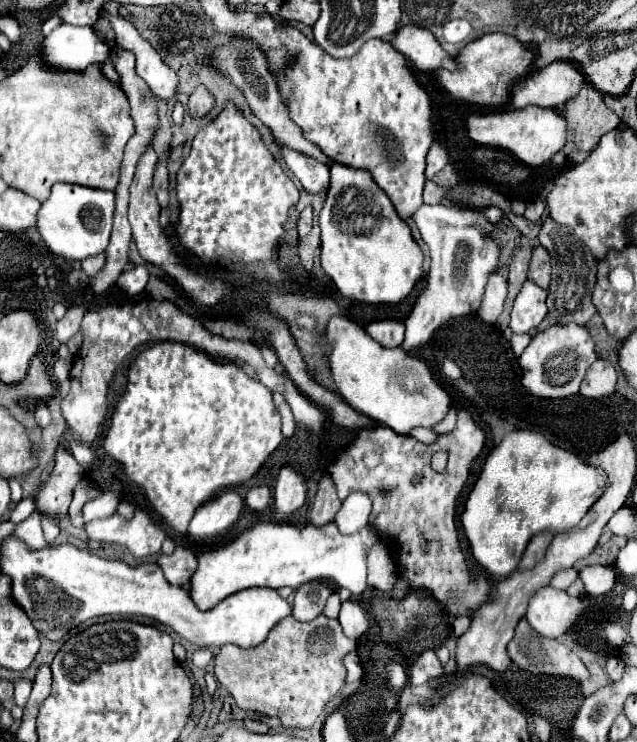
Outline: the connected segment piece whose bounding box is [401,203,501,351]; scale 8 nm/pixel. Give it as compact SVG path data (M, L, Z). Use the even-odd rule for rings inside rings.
M439 203L437 205L423 205L421 209L417 209L413 221L417 223L417 227L421 231L421 239L429 247L431 267L429 267L429 273L425 279L425 287L421 289L421 293L413 305L413 311L405 321L407 331L405 331L405 341L401 345L405 351L411 351L419 345L425 345L431 339L431 335L449 319L465 317L465 315L479 311L487 279L497 271L499 253L501 253L501 245L491 237L493 223L483 213L477 213L473 209L459 207L459 205L439 205Z

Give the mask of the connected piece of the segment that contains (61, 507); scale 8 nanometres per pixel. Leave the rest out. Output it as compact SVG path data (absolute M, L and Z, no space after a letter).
M59 447L55 455L55 465L49 473L49 479L37 489L35 505L43 517L51 517L61 521L67 515L73 487L81 479L81 465L73 459L73 455Z

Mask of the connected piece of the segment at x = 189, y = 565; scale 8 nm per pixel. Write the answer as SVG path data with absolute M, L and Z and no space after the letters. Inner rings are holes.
M177 547L171 555L159 555L157 565L163 569L165 579L171 585L179 585L179 587L187 589L187 581L189 581L191 573L195 571L197 557L189 549Z

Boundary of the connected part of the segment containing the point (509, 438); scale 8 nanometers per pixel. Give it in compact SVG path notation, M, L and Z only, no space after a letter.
M527 429L507 433L489 453L459 515L475 561L493 577L509 577L517 569L533 535L545 529L561 533L575 527L597 501L597 493L599 497L603 495L605 485L607 475L601 469L549 443L541 433Z

